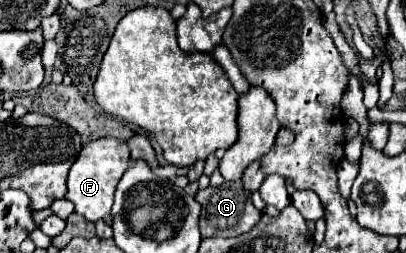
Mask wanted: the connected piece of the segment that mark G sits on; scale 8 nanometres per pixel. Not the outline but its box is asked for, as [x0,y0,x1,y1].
[196,181,262,237]

